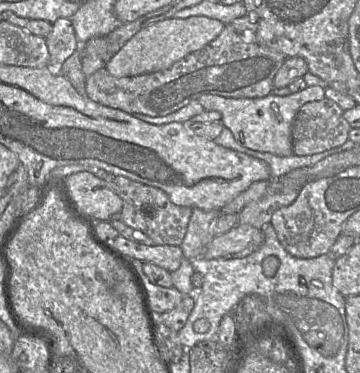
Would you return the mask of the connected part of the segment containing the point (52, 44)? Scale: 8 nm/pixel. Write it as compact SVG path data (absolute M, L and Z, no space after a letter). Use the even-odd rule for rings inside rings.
M60 18L52 24L52 30L45 40L50 64L63 64L81 47L71 21L65 18Z

